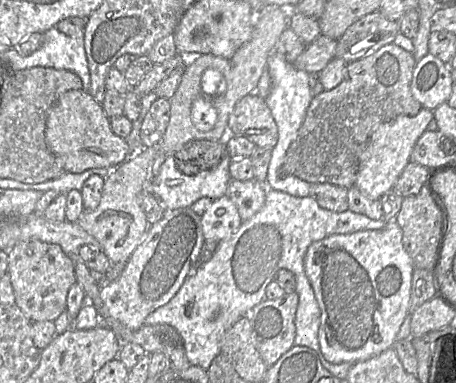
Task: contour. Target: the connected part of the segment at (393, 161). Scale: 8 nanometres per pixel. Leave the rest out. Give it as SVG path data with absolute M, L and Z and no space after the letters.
M423 108L415 116L399 115L380 124L371 134L367 146L359 157L359 166L354 186L371 199L380 199L394 189L400 174L411 161L413 148L420 136L434 119L434 110Z

